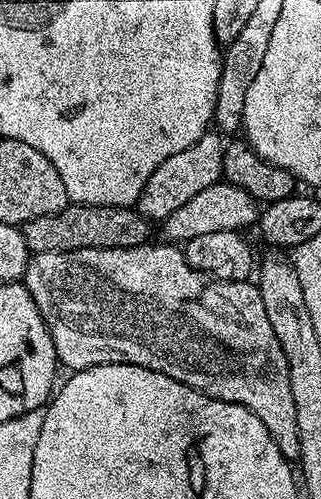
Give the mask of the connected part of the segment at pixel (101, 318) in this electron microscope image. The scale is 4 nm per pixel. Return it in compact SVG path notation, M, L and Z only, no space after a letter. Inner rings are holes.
M150 241L143 247L88 247L87 249L75 249L74 251L56 251L55 253L36 253L30 258L23 276L23 282L47 329L51 333L51 341L55 345L58 364L62 368L69 367L70 372L82 371L95 365L104 363L130 363L151 369L155 373L163 373L167 377L175 377L183 385L195 389L212 399L219 401L231 401L251 409L263 425L267 425L267 433L279 445L283 457L290 461L300 460L299 453L299 425L295 425L295 397L291 393L291 377L287 357L283 355L283 345L279 345L279 337L275 337L275 329L271 321L267 321L267 309L263 309L263 297L261 290L252 282L236 279L214 279L211 275L204 275L185 259L185 252L180 246L170 245L165 241Z

